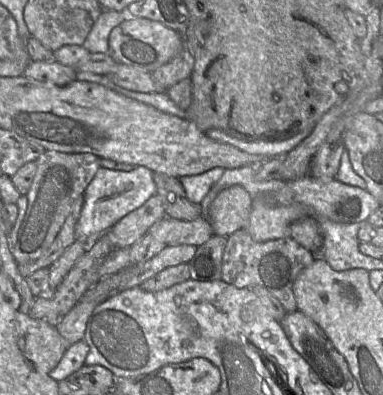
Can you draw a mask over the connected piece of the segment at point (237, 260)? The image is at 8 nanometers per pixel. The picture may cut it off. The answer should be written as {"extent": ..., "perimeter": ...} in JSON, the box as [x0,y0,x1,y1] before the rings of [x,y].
{"extent":[222,228,315,313],"perimeter":[[[242,228],[227,237],[222,260],[222,280],[237,288],[263,286],[281,302],[285,311],[290,313],[298,310],[293,292],[294,281],[314,259],[315,254],[291,237],[257,242]]]}

